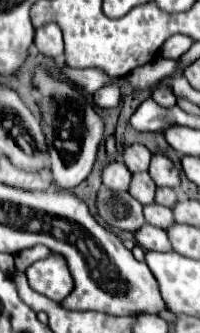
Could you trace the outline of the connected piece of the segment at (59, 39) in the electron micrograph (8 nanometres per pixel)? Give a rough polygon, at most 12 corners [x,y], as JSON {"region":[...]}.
{"region":[[57,23],[35,31],[35,45],[47,57],[63,55]]}

